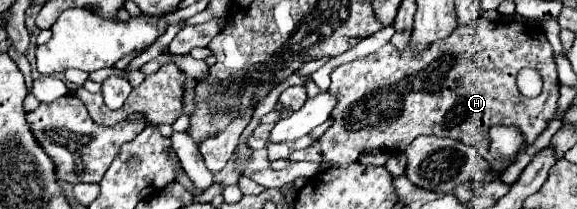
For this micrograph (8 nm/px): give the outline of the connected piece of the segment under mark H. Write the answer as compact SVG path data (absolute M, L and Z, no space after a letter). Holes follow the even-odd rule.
M476 19L474 25L464 27L458 25L452 35L446 39L434 41L424 51L414 53L410 45L406 49L396 49L392 43L386 43L380 51L344 63L330 73L330 93L336 97L336 107L332 109L332 127L310 147L296 151L290 155L292 161L332 161L338 165L354 163L360 153L382 149L382 151L406 151L408 145L420 135L436 135L436 137L450 137L462 141L474 149L494 167L496 173L504 173L516 159L494 159L490 155L490 127L492 125L512 125L520 131L524 143L522 151L526 151L538 135L548 127L548 123L556 117L558 111L558 97L560 97L560 83L558 73L554 71L554 55L552 45L546 39L540 27L530 27L518 21L486 21ZM522 67L542 67L542 93L534 99L524 97L518 91L516 75Z

